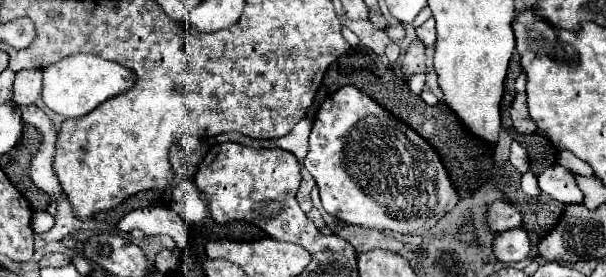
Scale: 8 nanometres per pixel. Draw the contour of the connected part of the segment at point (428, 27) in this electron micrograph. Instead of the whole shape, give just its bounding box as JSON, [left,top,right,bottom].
[417,19,437,47]

